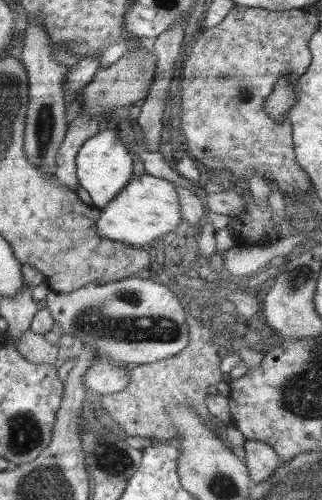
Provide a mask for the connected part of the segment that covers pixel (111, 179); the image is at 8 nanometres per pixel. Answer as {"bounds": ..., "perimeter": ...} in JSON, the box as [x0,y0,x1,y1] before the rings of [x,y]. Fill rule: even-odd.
{"bounds":[76,129,134,210],"perimeter":[[[106,129],[88,138],[79,149],[76,157],[76,175],[80,185],[92,198],[92,206],[100,210],[113,200],[134,176],[134,156],[125,147],[115,131]]]}

